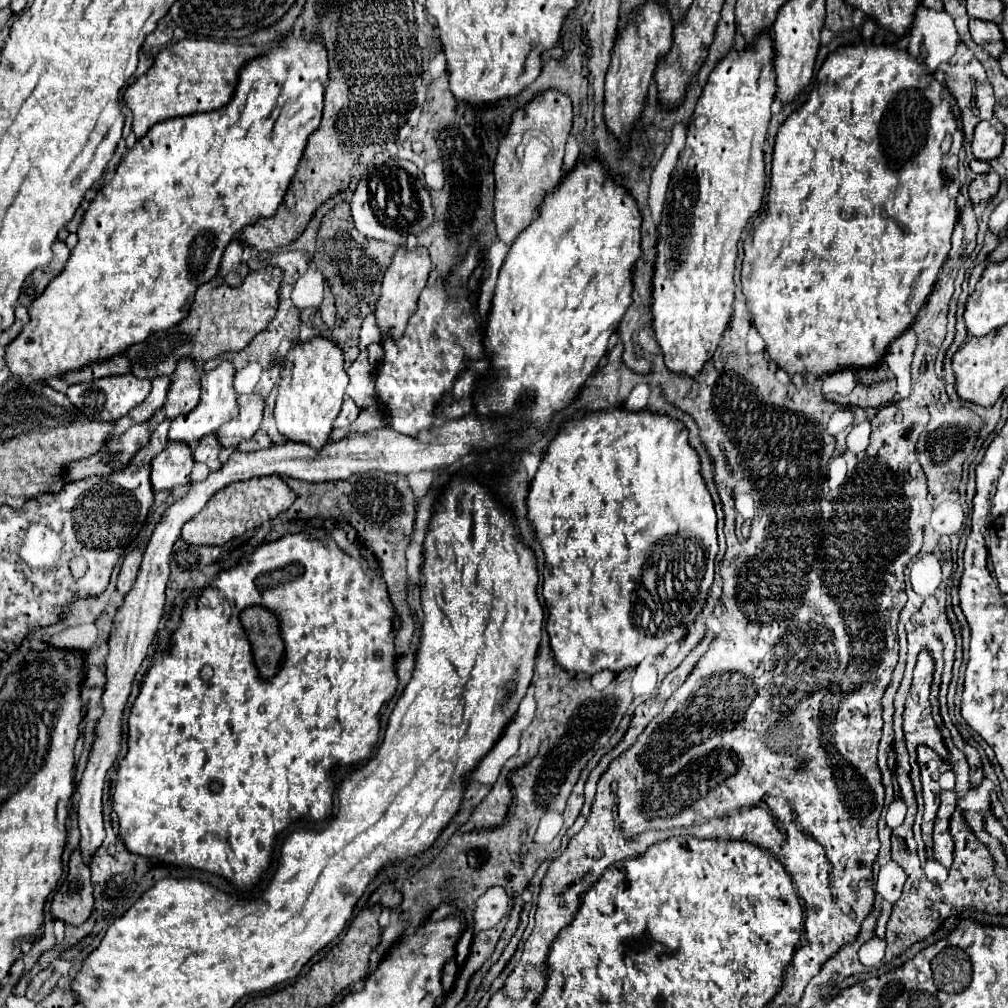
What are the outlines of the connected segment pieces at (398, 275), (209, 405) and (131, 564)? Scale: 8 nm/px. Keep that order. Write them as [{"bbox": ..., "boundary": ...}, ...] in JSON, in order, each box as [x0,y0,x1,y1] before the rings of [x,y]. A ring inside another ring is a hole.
[{"bbox":[375,246,431,336],"boundary":[[[401,246],[401,248],[395,252],[393,262],[391,262],[391,266],[387,268],[387,274],[385,274],[385,278],[383,278],[381,296],[379,296],[377,310],[375,310],[379,328],[381,328],[383,334],[393,332],[393,336],[401,336],[401,332],[403,332],[405,326],[407,326],[409,316],[415,312],[417,298],[419,298],[421,290],[423,290],[425,284],[427,284],[429,272],[431,272],[431,260],[429,260],[429,252],[427,252],[425,248],[409,250],[407,246]]]},{"bbox":[169,360,239,446],"boundary":[[[223,360],[215,370],[205,372],[201,376],[201,400],[199,400],[197,408],[191,410],[191,414],[179,416],[171,422],[169,440],[187,442],[189,446],[197,446],[197,442],[203,436],[219,430],[219,426],[223,426],[231,418],[235,418],[235,414],[239,414],[239,406],[237,406],[237,394],[233,388],[233,376],[235,376],[235,366],[229,360]]]},{"bbox":[117,548,143,594],"boundary":[[[135,548],[131,550],[123,564],[121,564],[121,572],[119,572],[119,578],[117,578],[117,590],[121,594],[127,594],[135,582],[135,576],[137,576],[137,570],[139,570],[139,564],[141,564],[141,558],[143,558],[143,550],[141,548]]]}]

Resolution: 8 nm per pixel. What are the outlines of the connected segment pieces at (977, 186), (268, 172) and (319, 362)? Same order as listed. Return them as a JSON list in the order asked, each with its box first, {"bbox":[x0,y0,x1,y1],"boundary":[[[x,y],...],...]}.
[{"bbox":[969,170,999,202],"boundary":[[[993,170],[987,174],[979,174],[975,176],[975,180],[969,186],[969,196],[973,202],[981,202],[981,200],[991,200],[997,192],[999,192],[999,174],[995,174]]]},{"bbox":[5,32,329,382],"boundary":[[[285,32],[285,34],[279,34],[279,36],[285,40],[287,46],[275,46],[269,52],[249,60],[239,72],[239,82],[237,82],[235,94],[229,100],[229,104],[225,104],[223,108],[219,108],[215,112],[191,114],[191,116],[159,122],[159,124],[155,124],[155,128],[151,128],[147,132],[145,138],[137,140],[137,144],[127,152],[125,160],[117,166],[113,180],[97,192],[89,210],[85,212],[81,226],[77,230],[79,244],[71,250],[69,262],[65,264],[63,272],[49,282],[49,286],[45,288],[45,292],[37,300],[33,300],[33,304],[29,306],[29,318],[31,318],[29,324],[7,346],[5,360],[7,360],[9,370],[15,376],[33,378],[35,382],[43,382],[45,376],[59,376],[59,374],[65,374],[67,370],[77,370],[77,368],[83,368],[85,364],[91,364],[95,360],[109,358],[113,354],[123,352],[125,348],[129,348],[135,342],[143,342],[143,338],[151,336],[153,332],[167,330],[167,328],[175,326],[177,322],[181,322],[187,316],[187,310],[193,302],[197,286],[201,286],[201,284],[205,284],[205,282],[209,282],[211,278],[217,276],[219,262],[221,262],[221,256],[223,256],[223,250],[227,248],[227,244],[243,228],[255,224],[259,218],[269,218],[271,214],[275,214],[275,210],[283,202],[285,192],[287,192],[287,188],[289,188],[289,184],[291,184],[291,180],[293,180],[293,176],[299,168],[299,160],[301,160],[303,150],[307,146],[307,138],[321,124],[323,92],[325,92],[325,82],[329,80],[327,48],[325,48],[323,40],[311,38],[311,42],[309,42],[303,34],[293,34],[293,32]]]},{"bbox":[275,336,347,450],"boundary":[[[313,336],[307,342],[297,340],[293,348],[283,356],[281,362],[281,382],[277,386],[277,404],[275,404],[275,420],[277,430],[287,438],[295,442],[305,442],[313,446],[315,450],[321,450],[329,434],[333,430],[333,420],[337,418],[345,386],[347,386],[347,374],[345,374],[345,356],[339,346],[335,346],[325,336]]]}]

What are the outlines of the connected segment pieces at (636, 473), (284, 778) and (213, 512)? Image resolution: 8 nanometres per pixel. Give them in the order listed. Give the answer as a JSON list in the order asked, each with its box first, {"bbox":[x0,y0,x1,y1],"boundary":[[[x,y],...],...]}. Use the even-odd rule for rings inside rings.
[{"bbox":[527,408,717,674],"boundary":[[[615,408],[611,412],[587,410],[579,420],[565,418],[557,436],[545,450],[545,456],[539,464],[539,470],[531,482],[529,496],[527,496],[529,520],[539,534],[539,542],[545,552],[545,568],[543,568],[543,596],[547,604],[547,632],[551,638],[551,650],[555,660],[567,672],[587,672],[595,674],[599,670],[613,670],[621,672],[625,668],[637,666],[647,656],[663,654],[669,644],[679,642],[689,626],[695,622],[695,616],[701,612],[705,604],[705,594],[713,584],[715,574],[715,556],[717,556],[717,514],[713,508],[711,494],[707,484],[701,476],[701,462],[695,448],[689,444],[689,430],[687,426],[671,416],[657,414],[657,412],[631,412],[627,408]]]},{"bbox":[113,530,399,888],"boundary":[[[311,530],[299,534],[285,534],[275,542],[267,542],[259,546],[247,562],[237,564],[235,568],[223,570],[213,584],[209,584],[197,600],[187,602],[181,612],[181,624],[171,636],[171,648],[167,660],[153,664],[143,680],[141,692],[129,714],[129,738],[127,738],[127,754],[117,768],[117,784],[113,794],[113,810],[119,816],[119,836],[123,838],[129,852],[159,858],[163,862],[183,864],[191,868],[199,868],[217,876],[227,878],[235,888],[251,888],[257,884],[259,876],[271,862],[275,836],[289,826],[293,820],[315,820],[323,822],[325,816],[331,814],[333,808],[333,780],[331,768],[335,764],[347,766],[361,760],[371,758],[371,750],[379,736],[379,710],[385,702],[395,696],[397,690],[397,672],[395,672],[395,650],[393,638],[399,628],[399,616],[393,610],[393,604],[387,594],[387,584],[381,578],[377,568],[371,568],[365,560],[359,544],[351,544],[343,530],[325,532]],[[247,606],[265,606],[271,608],[281,620],[281,636],[285,640],[285,658],[277,676],[265,680],[259,676],[257,666],[253,662],[251,644],[241,626],[239,612]],[[209,664],[213,666],[213,676],[209,680],[201,678],[201,668]]]},{"bbox":[181,476,295,546],"boundary":[[[259,476],[245,482],[235,482],[215,494],[205,508],[193,516],[181,532],[181,538],[191,544],[207,544],[207,546],[221,546],[235,536],[275,518],[283,510],[287,510],[295,502],[295,492],[279,478],[279,476]]]}]

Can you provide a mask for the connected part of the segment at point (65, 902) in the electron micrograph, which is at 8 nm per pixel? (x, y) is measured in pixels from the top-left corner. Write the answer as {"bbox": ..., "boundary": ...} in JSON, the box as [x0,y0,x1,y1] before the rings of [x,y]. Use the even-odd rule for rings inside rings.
{"bbox":[51,850,93,926],"boundary":[[[79,850],[71,854],[69,874],[51,902],[51,914],[67,926],[81,926],[93,910],[93,886],[89,880],[89,866]]]}

